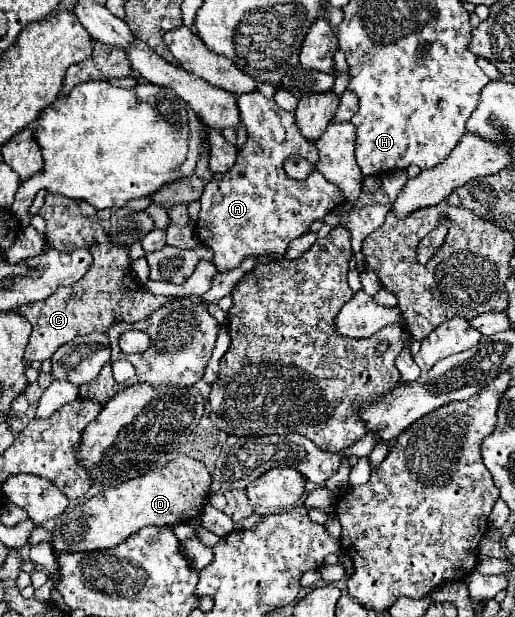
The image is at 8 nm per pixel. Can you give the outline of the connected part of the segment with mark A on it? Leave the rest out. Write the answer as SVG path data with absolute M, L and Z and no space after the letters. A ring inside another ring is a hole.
M258 91L240 95L238 109L248 131L248 141L238 151L236 163L226 173L216 173L204 187L200 197L202 209L196 223L200 241L214 251L214 263L218 271L230 271L238 267L246 255L284 255L288 243L306 233L312 221L322 219L326 213L344 203L338 187L324 179L324 175L316 169L304 181L296 181L286 175L284 161L290 155L300 155L312 165L318 161L314 143L300 137L292 113L280 109L272 99L266 99ZM272 185L282 185L282 193L274 191ZM280 239L282 251L260 251L272 249ZM216 245L222 251L216 251Z

